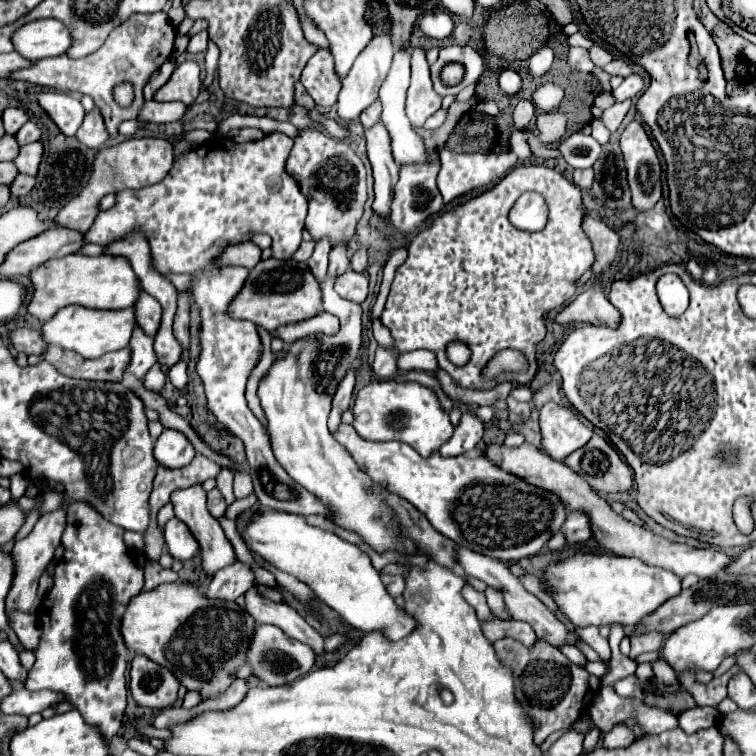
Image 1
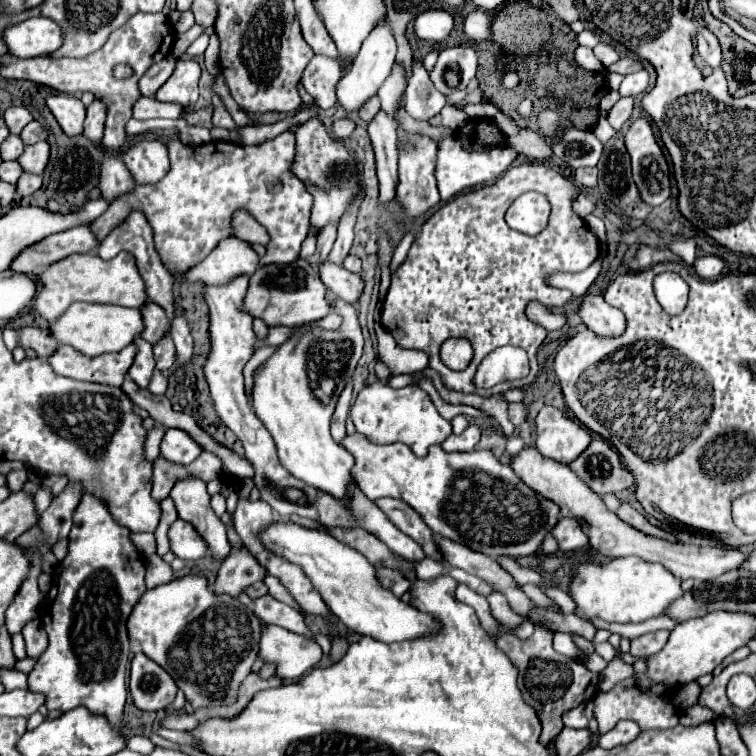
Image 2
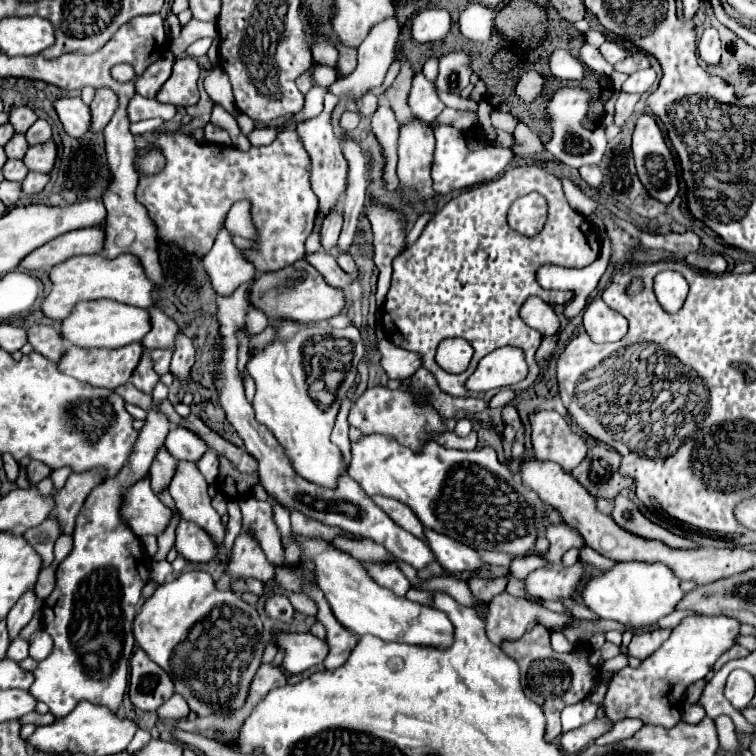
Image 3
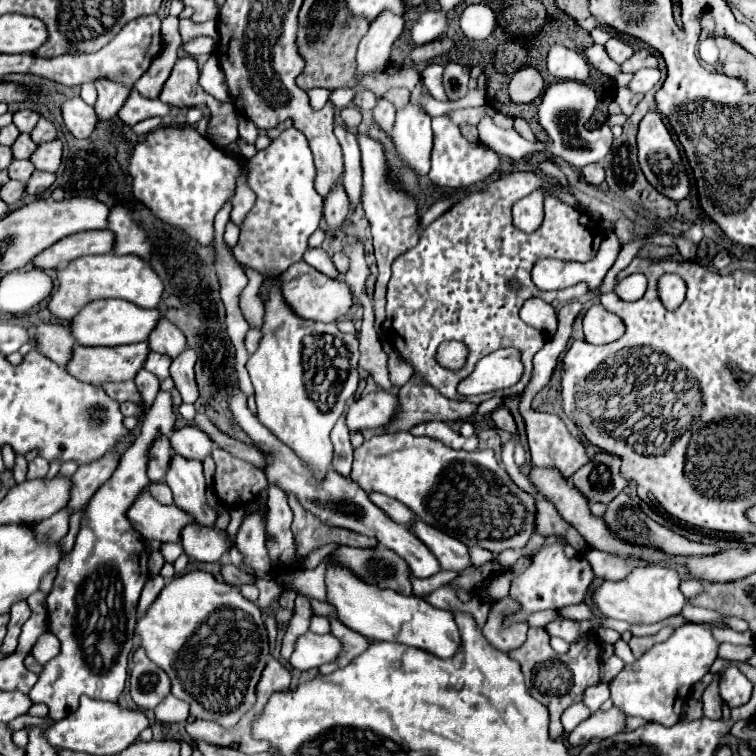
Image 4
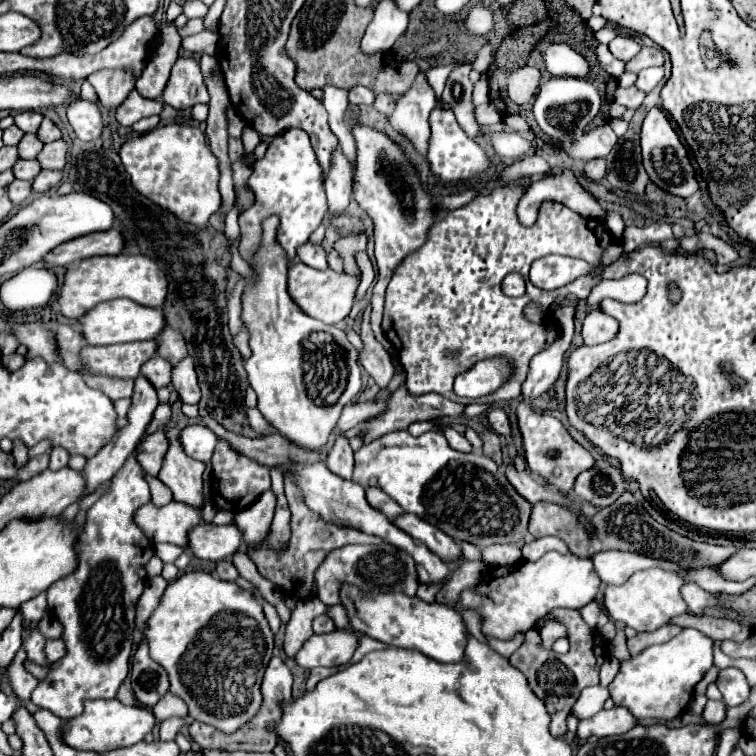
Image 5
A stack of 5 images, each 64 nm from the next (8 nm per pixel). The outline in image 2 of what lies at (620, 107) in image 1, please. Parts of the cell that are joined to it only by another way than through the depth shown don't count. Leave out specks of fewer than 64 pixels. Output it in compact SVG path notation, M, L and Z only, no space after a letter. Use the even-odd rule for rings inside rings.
M620 98L608 112L608 122L614 130L620 130L620 126L630 118L632 114L632 104L634 104L634 98Z

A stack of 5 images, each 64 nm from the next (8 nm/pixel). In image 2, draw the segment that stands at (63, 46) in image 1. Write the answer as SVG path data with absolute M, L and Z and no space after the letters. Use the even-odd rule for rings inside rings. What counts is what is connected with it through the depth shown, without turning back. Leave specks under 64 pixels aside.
M30 18L4 32L8 52L16 58L50 56L62 46L62 28L50 18Z

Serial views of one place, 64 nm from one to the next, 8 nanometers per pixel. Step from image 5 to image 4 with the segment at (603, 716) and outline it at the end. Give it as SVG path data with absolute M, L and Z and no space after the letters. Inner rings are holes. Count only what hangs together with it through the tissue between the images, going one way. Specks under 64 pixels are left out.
M610 708L608 712L594 712L588 720L578 724L568 736L566 742L570 746L584 746L592 738L610 738L624 728L624 714L618 708Z

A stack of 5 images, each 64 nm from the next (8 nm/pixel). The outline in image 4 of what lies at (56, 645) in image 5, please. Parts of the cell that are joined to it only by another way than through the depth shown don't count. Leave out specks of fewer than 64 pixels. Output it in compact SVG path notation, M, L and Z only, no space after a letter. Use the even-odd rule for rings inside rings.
M50 631L44 632L36 644L32 646L30 654L40 662L40 664L46 664L48 660L52 660L52 656L56 656L60 652L60 642L56 640L56 636L52 636Z

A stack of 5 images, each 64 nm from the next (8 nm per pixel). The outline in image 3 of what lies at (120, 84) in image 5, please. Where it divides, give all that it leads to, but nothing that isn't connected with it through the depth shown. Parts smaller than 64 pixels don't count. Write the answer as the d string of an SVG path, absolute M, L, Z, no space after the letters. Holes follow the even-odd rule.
M108 90L96 92L96 96L90 104L90 114L92 114L90 132L94 132L94 134L102 132L104 126L108 124L108 120L112 118L114 110L116 110L116 94L108 92Z

